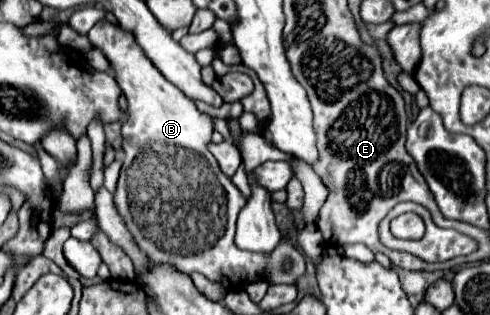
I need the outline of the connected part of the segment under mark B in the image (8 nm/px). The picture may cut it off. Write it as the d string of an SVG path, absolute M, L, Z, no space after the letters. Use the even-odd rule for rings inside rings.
M98 21L90 29L88 39L108 57L116 71L116 81L128 99L128 119L122 125L122 149L126 157L122 163L118 189L114 193L114 203L124 221L128 223L134 241L146 253L146 257L160 265L172 265L174 269L180 269L188 275L196 271L210 281L222 281L228 291L244 291L246 285L260 279L268 281L270 285L296 285L296 281L306 273L306 261L304 255L288 241L288 237L284 237L280 245L268 255L240 251L234 245L236 217L238 211L244 207L246 199L238 191L238 187L228 177L224 177L218 167L218 161L208 151L208 143L214 131L212 117L200 113L194 101L190 101L178 87L174 87L168 79L162 77L162 73L138 47L132 33L112 25L110 21ZM284 259L292 259L292 269L286 273L282 271Z

